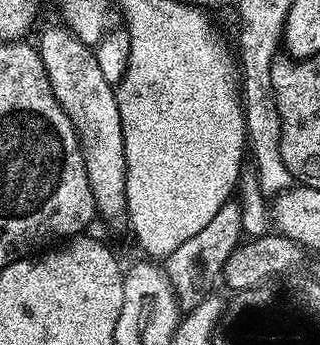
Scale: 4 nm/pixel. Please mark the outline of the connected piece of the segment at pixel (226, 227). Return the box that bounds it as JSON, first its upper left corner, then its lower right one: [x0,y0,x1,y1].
[163,200,242,312]

